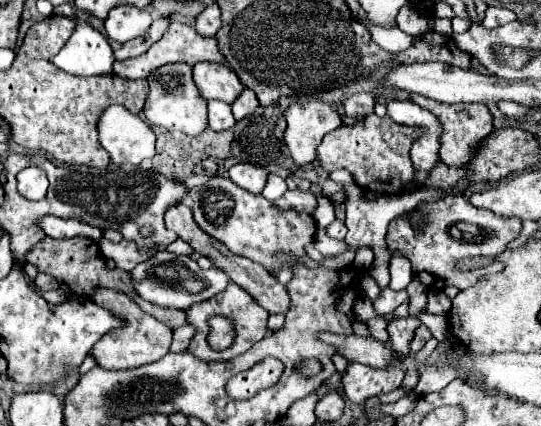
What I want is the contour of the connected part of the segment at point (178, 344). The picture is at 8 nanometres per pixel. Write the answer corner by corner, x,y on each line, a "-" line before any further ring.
183,325
179,329
173,331
173,343
171,343
171,353
179,353
179,351
185,351
189,341
193,337
193,327
189,325

